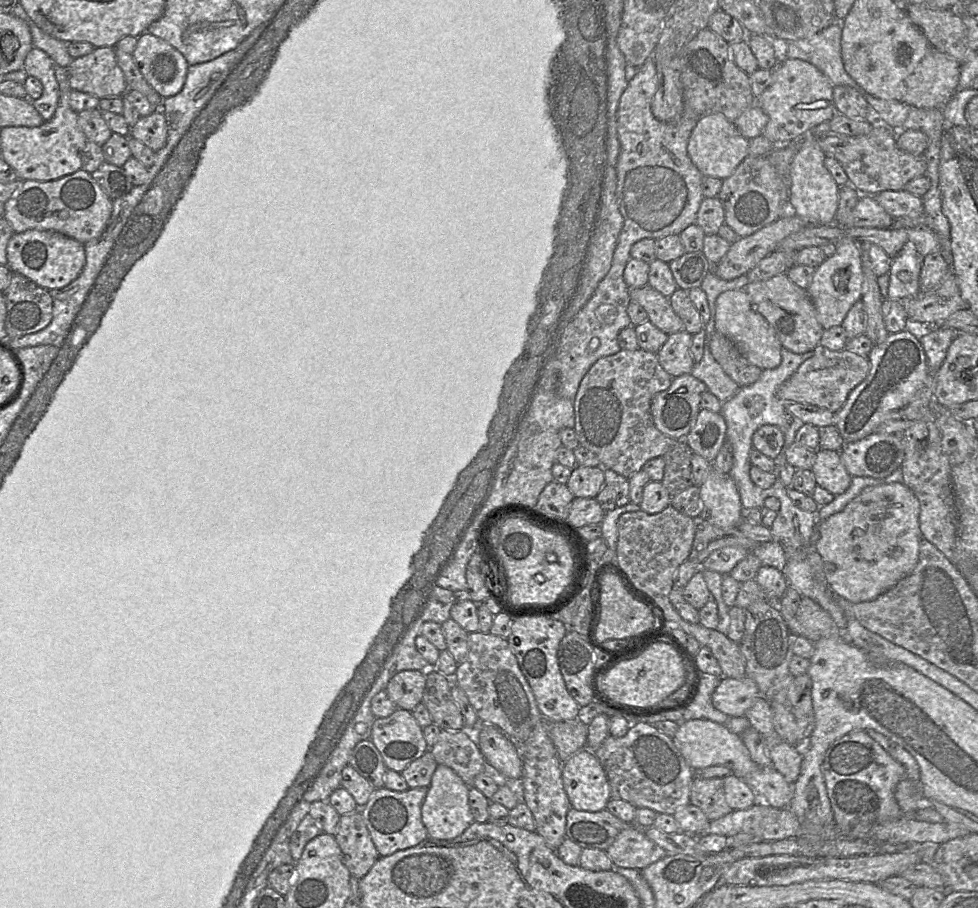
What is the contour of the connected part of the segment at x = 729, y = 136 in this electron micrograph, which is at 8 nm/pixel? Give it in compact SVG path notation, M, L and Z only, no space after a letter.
M710 114L699 119L687 146L688 154L704 177L726 179L749 155L749 139L746 139L723 114Z

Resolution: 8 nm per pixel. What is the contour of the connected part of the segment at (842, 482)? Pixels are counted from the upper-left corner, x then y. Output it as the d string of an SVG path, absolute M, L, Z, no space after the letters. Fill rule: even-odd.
M816 450L811 471L817 485L835 496L844 493L850 487L852 476L843 465L839 451Z

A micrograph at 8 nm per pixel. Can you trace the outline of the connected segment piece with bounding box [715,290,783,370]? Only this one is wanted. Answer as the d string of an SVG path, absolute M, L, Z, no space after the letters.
M729 290L718 296L715 328L717 332L731 340L750 363L760 369L773 369L780 365L783 346L773 327L753 308L744 290Z

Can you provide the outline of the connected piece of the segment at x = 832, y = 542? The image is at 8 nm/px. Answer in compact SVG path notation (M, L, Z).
M903 483L869 486L845 508L823 521L814 533L814 547L825 562L830 589L851 603L873 600L915 569L919 558L920 504Z

